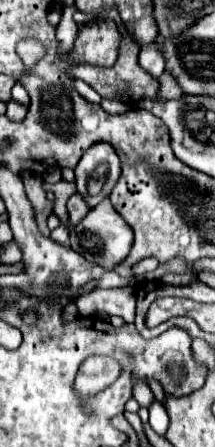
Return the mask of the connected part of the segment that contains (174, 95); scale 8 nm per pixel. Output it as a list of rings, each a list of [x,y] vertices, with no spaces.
[[[165,71],[165,78],[159,78],[160,88],[157,96],[157,101],[167,101],[170,99],[179,99],[182,96],[182,90],[180,89],[177,81]]]

